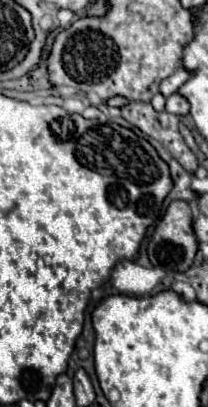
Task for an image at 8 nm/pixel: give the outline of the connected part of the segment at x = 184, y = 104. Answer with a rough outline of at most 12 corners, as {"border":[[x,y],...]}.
{"border":[[181,94],[167,98],[165,110],[171,114],[189,114],[189,102]]}

